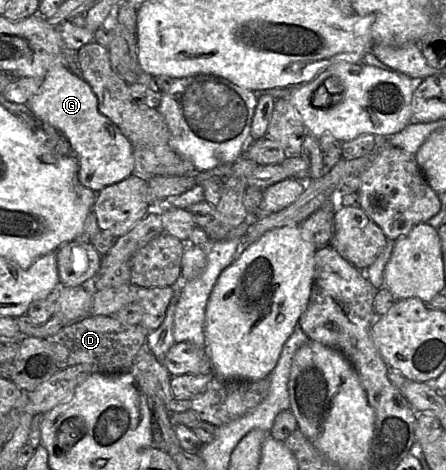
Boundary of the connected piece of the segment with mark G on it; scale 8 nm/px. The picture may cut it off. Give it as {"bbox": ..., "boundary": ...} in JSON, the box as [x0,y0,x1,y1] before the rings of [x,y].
{"bbox":[27,21,133,193],"boundary":[[[70,21],[57,26],[65,48],[54,70],[48,70],[40,89],[27,103],[36,118],[51,125],[69,141],[78,160],[78,179],[82,186],[98,193],[103,188],[118,183],[133,174],[133,146],[120,129],[98,110],[98,99],[81,77],[77,51],[94,42],[94,32],[76,27]]]}

